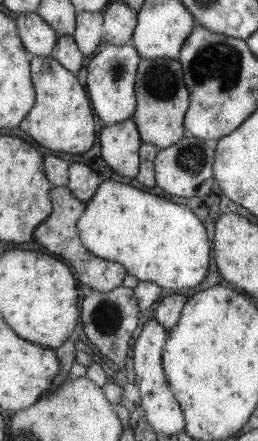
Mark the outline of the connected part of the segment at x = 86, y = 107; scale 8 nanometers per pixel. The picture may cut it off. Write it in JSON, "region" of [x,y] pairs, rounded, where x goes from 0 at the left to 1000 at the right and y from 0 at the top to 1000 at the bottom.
{"region":[[[140,129],[140,136],[120,138],[120,172],[140,172],[136,218],[155,218],[155,227],[136,227],[140,245],[120,245],[124,259],[109,259],[109,272],[93,272],[81,293],[178,340],[287,354],[326,349],[372,322],[372,272],[345,218],[333,218],[302,177],[213,132]]]}

